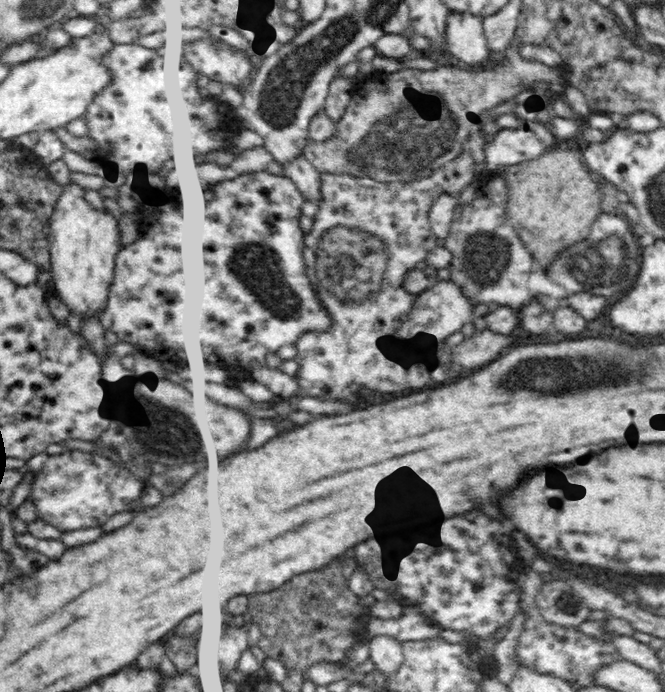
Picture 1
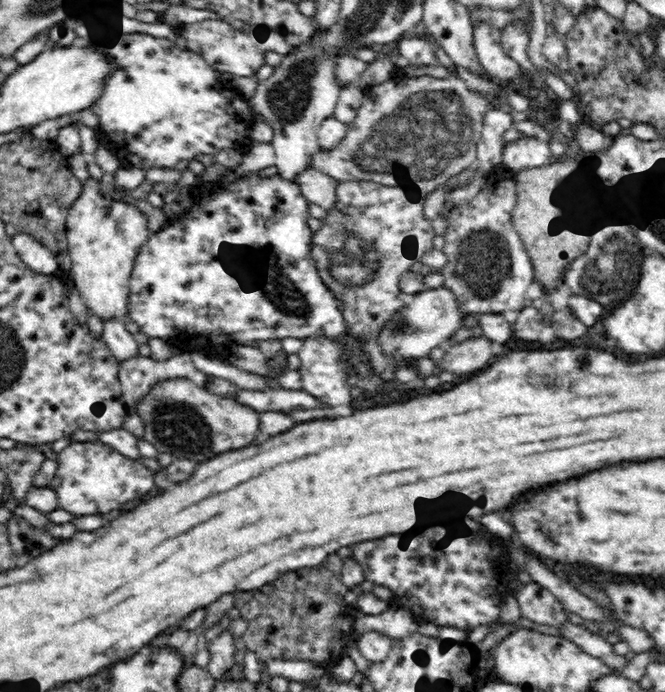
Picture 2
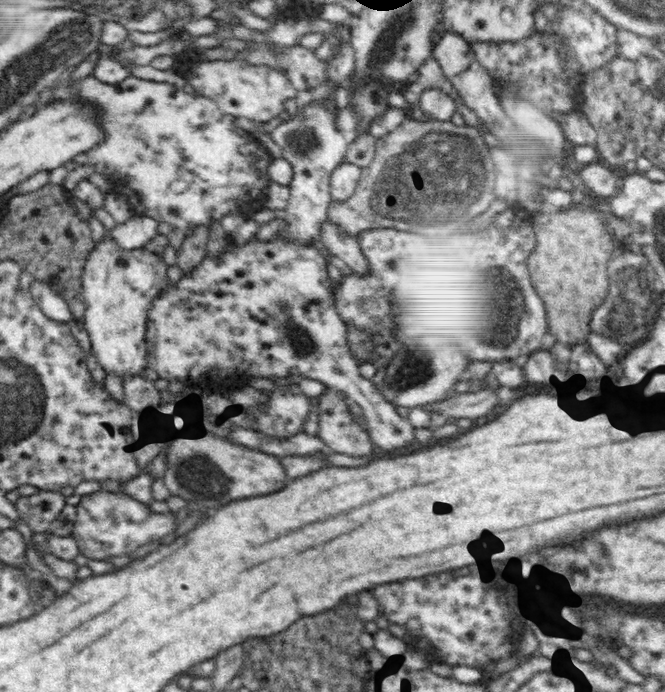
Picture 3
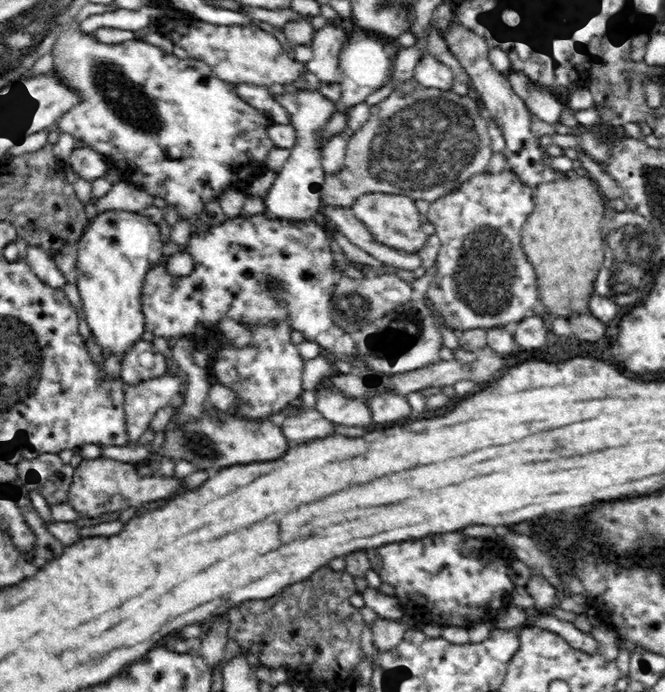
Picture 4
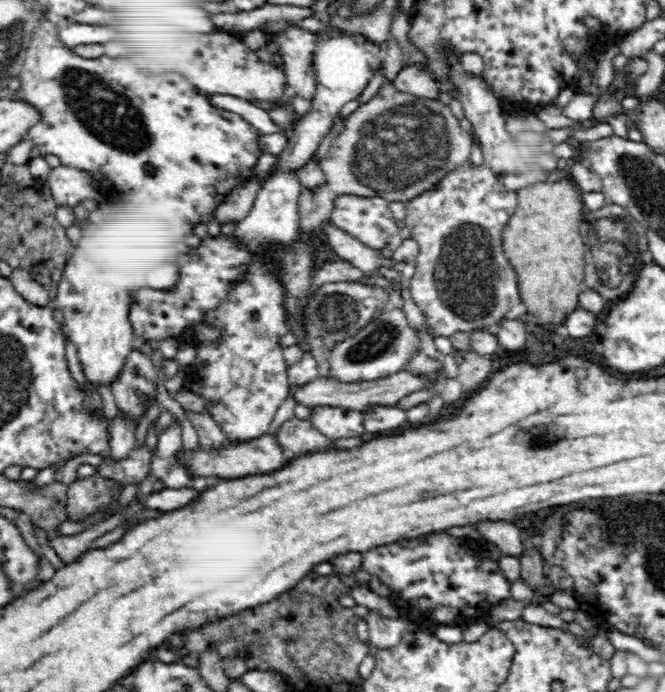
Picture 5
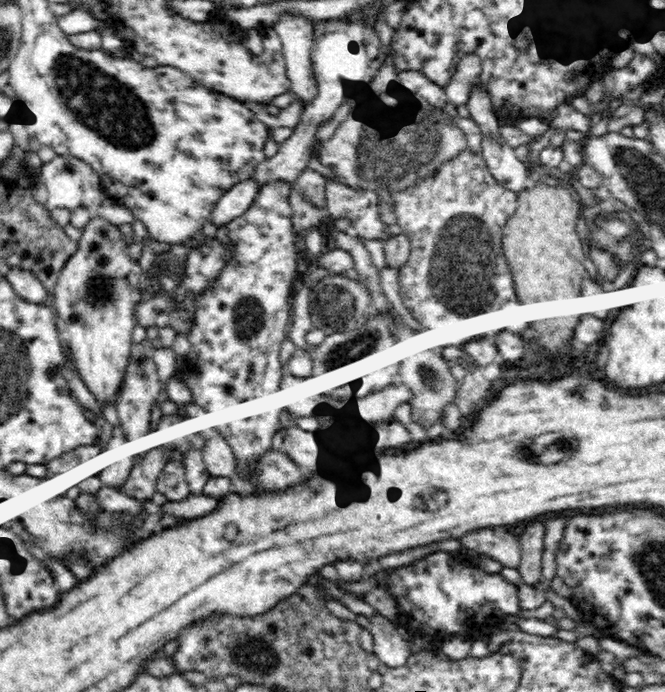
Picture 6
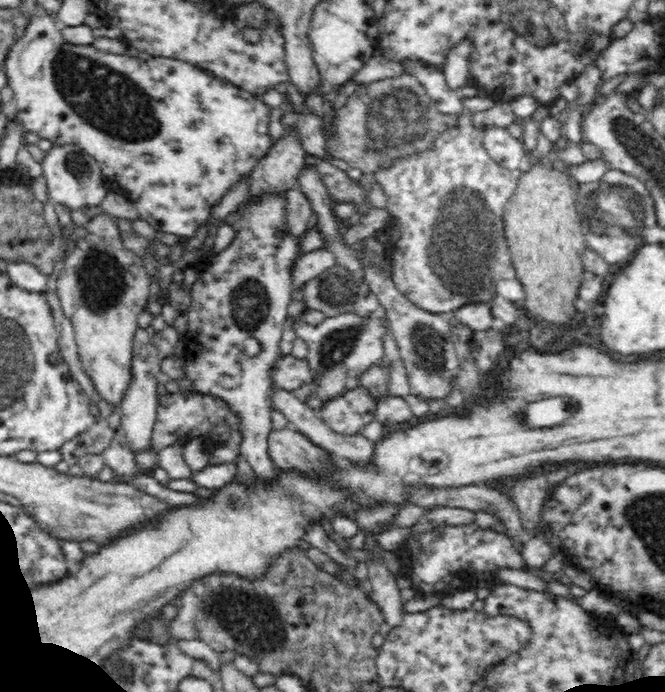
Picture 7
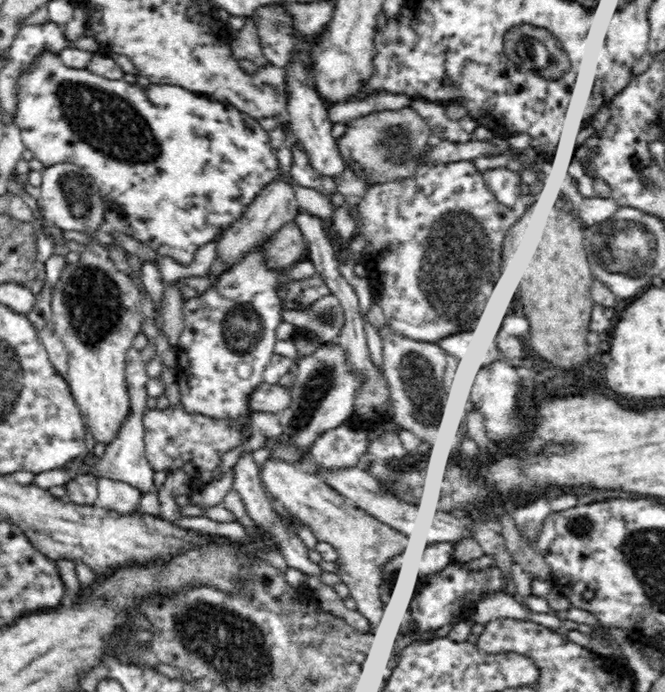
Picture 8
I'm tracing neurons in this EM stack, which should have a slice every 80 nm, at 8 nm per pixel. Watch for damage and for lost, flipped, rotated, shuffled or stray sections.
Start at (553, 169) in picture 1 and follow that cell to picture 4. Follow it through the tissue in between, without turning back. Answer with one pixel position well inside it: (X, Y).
(562, 240)

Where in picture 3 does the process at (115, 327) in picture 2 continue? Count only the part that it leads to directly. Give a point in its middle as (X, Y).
(140, 393)

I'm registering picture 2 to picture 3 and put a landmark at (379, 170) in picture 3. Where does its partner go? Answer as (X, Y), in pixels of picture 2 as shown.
(366, 129)

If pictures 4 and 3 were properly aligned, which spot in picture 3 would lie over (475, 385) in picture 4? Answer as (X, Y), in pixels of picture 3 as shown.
(482, 423)

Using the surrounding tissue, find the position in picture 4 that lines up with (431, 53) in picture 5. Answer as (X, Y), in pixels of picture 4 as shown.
(456, 54)

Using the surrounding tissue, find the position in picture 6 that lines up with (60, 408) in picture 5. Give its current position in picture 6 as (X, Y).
(59, 404)

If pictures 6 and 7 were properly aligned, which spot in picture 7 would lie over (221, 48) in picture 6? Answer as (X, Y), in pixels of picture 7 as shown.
(217, 33)

